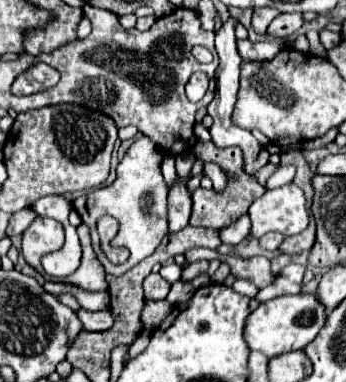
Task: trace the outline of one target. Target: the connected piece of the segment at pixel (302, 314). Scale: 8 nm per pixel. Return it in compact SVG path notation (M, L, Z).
M280 295L276 299L270 299L262 303L258 309L254 309L244 325L244 341L250 351L260 351L268 359L288 353L288 351L298 351L310 343L316 333L322 329L326 321L326 309L314 299L312 295Z

